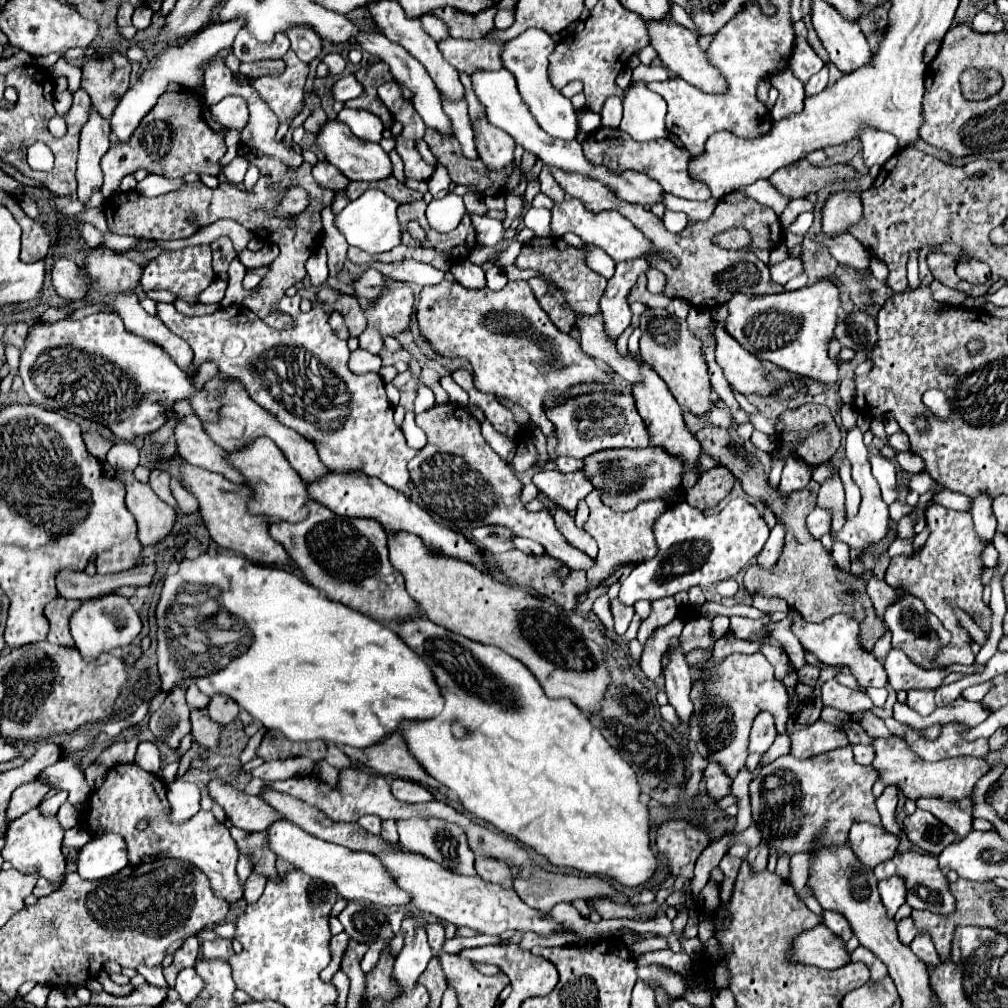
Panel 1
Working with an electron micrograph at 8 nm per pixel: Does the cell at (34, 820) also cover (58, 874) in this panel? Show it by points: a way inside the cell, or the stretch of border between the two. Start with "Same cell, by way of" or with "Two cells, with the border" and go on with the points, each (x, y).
Same cell, by way of (39, 831)

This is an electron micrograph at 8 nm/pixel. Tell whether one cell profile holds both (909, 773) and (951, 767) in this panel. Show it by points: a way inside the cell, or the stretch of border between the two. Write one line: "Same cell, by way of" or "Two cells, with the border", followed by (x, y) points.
Same cell, by way of (931, 768)

